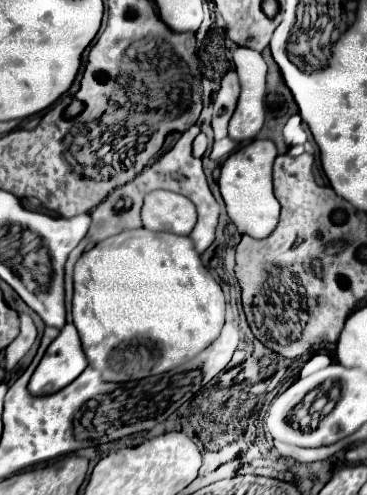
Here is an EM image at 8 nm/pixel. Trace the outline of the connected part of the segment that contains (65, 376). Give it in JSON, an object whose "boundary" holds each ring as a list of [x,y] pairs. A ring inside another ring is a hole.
{"boundary":[[[67,323],[59,337],[49,345],[29,383],[32,395],[45,396],[57,393],[75,381],[87,367],[85,353],[73,323]]]}

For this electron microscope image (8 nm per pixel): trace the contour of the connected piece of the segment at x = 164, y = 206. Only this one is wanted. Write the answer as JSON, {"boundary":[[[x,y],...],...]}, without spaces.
{"boundary":[[[153,191],[145,197],[141,209],[143,227],[149,231],[169,231],[189,235],[197,223],[193,201],[173,191]]]}

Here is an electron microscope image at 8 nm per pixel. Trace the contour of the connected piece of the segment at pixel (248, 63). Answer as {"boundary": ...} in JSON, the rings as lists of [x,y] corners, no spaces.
{"boundary":[[[237,47],[233,53],[235,71],[239,77],[241,93],[237,101],[237,109],[229,121],[229,137],[233,141],[251,141],[263,127],[265,109],[265,75],[267,63],[263,61],[259,51]]]}

